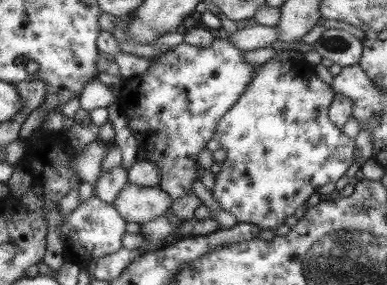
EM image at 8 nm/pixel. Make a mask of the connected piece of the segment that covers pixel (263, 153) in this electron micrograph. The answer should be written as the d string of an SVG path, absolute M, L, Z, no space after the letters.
M304 59L267 61L256 67L245 91L235 105L219 119L214 135L225 152L221 170L215 174L214 200L237 222L252 223L259 229L273 229L303 206L310 195L325 183L335 183L353 163L354 138L345 136L340 127L329 121L328 109L334 91L317 78L314 66Z

